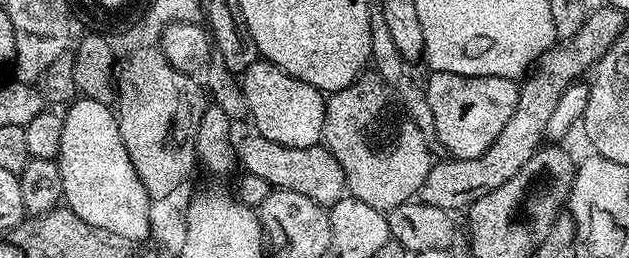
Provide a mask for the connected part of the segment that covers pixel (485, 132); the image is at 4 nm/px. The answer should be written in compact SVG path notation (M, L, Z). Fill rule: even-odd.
M444 71L428 76L425 80L426 93L433 111L436 137L443 143L444 152L456 159L472 159L485 153L485 149L497 141L497 133L505 129L505 121L513 117L520 84L505 77L465 77Z

